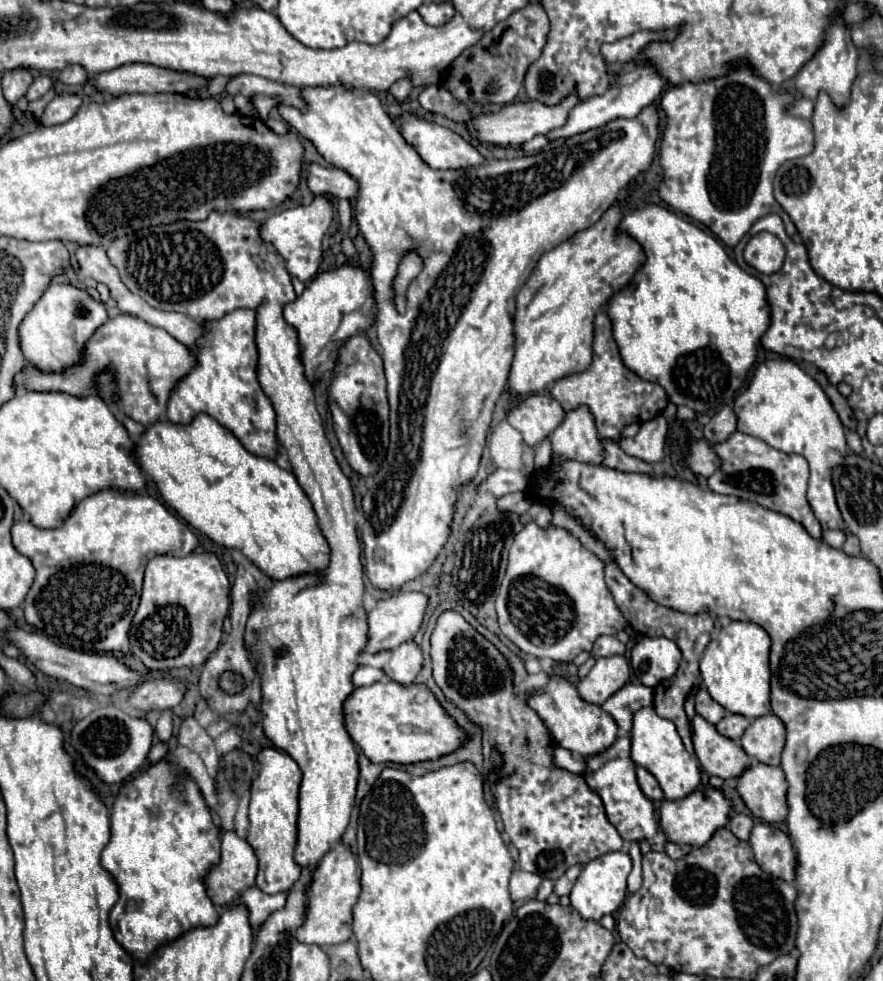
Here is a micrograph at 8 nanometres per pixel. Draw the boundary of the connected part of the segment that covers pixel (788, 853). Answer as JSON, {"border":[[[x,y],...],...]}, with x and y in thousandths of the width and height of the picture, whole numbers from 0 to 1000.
{"border":[[[855,839],[851,845],[848,861],[853,865],[855,878],[860,880],[860,884],[864,884],[864,888],[891,900],[898,900],[903,874],[891,849],[887,849],[878,841]]]}

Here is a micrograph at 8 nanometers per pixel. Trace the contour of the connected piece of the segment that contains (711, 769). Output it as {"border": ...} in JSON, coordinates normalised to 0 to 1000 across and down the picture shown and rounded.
{"border":[[[787,729],[783,735],[785,759],[794,782],[814,794],[835,794],[848,782],[851,774],[837,757],[812,747],[810,739]]]}

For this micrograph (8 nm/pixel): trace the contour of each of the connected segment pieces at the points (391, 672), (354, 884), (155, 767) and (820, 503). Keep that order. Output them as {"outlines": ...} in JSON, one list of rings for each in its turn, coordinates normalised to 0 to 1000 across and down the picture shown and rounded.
{"outlines":[[[[459,653],[445,662],[443,674],[434,680],[436,688],[454,698],[465,698],[479,680],[479,666],[470,653]]],[[[382,859],[361,880],[361,884],[354,890],[354,898],[350,902],[350,927],[345,941],[332,949],[332,953],[341,961],[354,961],[361,965],[373,965],[379,961],[388,961],[400,953],[398,947],[398,927],[404,920],[404,914],[409,910],[407,900],[407,884],[404,874],[400,872],[398,863],[391,859]]],[[[189,776],[173,778],[166,786],[142,798],[128,819],[126,827],[126,857],[117,865],[114,882],[135,900],[135,918],[126,927],[123,941],[133,961],[142,965],[160,982],[166,982],[176,967],[198,959],[221,945],[239,945],[248,937],[234,912],[232,894],[248,878],[248,845],[234,827],[223,798],[198,780]]],[[[869,366],[860,370],[848,394],[832,407],[830,417],[835,421],[835,437],[839,441],[860,445],[882,460],[905,462],[916,470],[918,486],[914,509],[923,529],[930,533],[930,539],[957,539],[941,492],[941,478],[955,472],[959,464],[957,437],[950,431],[950,425],[946,423],[946,417],[941,415],[941,409],[930,392],[896,366]]]]}

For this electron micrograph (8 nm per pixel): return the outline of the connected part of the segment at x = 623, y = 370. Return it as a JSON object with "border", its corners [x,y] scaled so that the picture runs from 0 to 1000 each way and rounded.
{"border":[[[678,317],[674,321],[674,344],[672,344],[672,368],[665,378],[640,384],[631,388],[622,403],[635,411],[640,419],[649,419],[658,413],[663,413],[676,433],[678,448],[692,448],[699,450],[703,448],[703,439],[712,431],[730,431],[744,423],[751,421],[755,413],[755,401],[751,399],[749,392],[728,388],[724,382],[712,378],[701,362],[701,354],[694,346],[694,335],[692,327],[685,317]]]}

